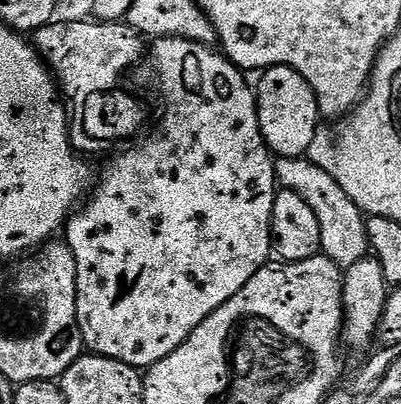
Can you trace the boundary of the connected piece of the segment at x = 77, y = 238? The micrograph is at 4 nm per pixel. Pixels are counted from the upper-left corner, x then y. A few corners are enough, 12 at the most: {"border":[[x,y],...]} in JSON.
{"border":[[156,38],[170,103],[65,227],[77,324],[149,368],[273,254],[256,91]]}

